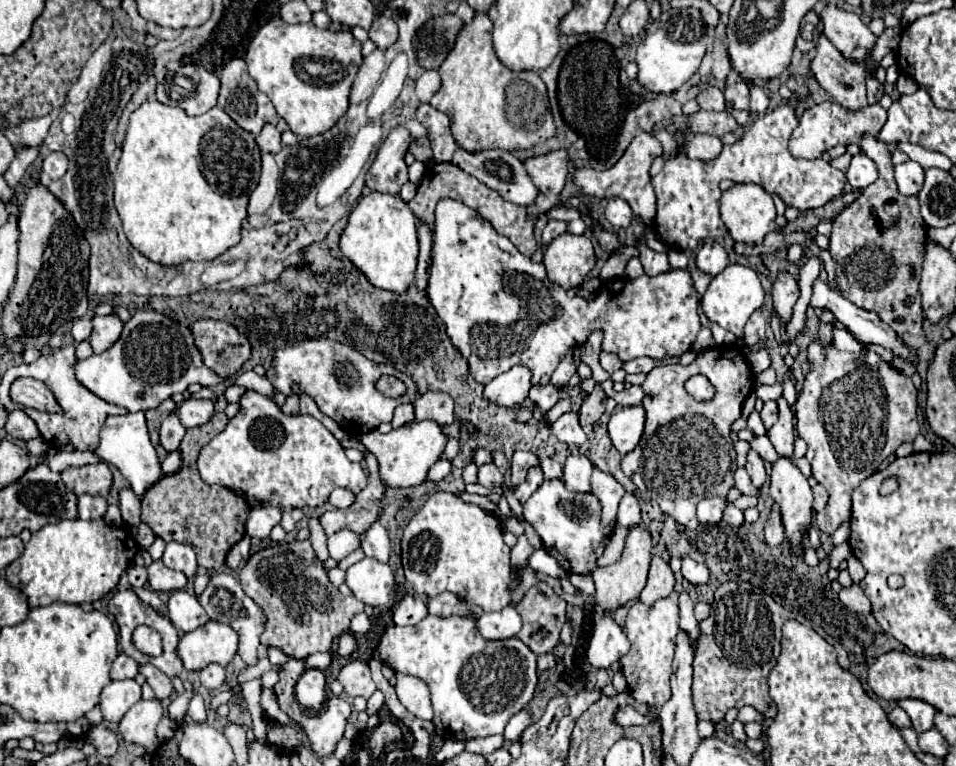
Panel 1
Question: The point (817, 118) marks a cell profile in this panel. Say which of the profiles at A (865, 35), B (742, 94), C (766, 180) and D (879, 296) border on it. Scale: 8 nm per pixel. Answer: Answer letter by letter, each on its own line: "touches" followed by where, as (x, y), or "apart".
A: apart
B: apart
C: touches (790, 151)
D: touches (865, 133)

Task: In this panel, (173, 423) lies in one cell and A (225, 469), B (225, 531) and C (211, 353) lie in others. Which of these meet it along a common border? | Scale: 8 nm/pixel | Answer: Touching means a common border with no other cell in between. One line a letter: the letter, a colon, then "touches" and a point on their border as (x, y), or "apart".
A: apart
B: touches (181, 440)
C: apart

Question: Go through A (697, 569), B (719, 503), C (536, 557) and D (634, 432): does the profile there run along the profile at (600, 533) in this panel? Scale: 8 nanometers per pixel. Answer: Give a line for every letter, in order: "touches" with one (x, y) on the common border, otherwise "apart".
A: apart
B: apart
C: touches (556, 560)
D: apart

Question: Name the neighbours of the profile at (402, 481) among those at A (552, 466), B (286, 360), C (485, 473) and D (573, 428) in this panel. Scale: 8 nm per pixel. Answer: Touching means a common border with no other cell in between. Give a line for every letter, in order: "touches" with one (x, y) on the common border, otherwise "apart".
A: apart
B: touches (366, 432)
C: apart
D: apart

